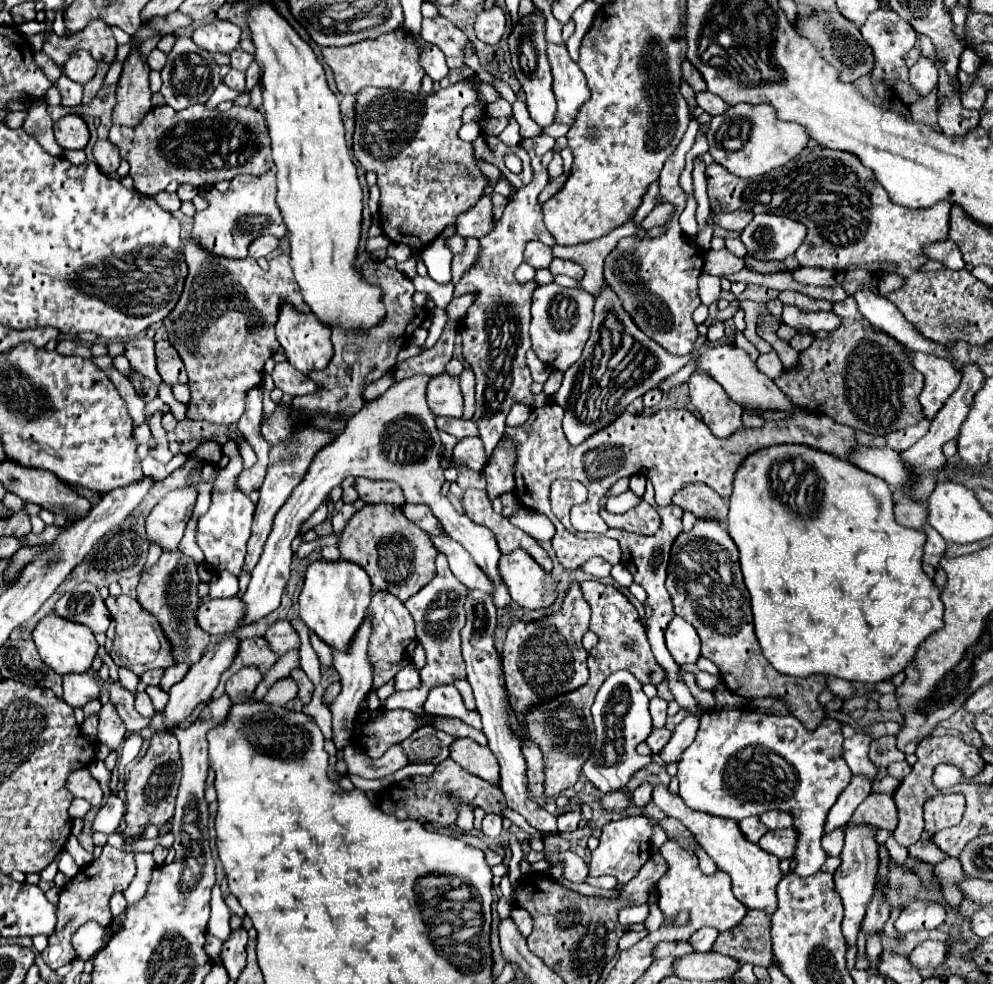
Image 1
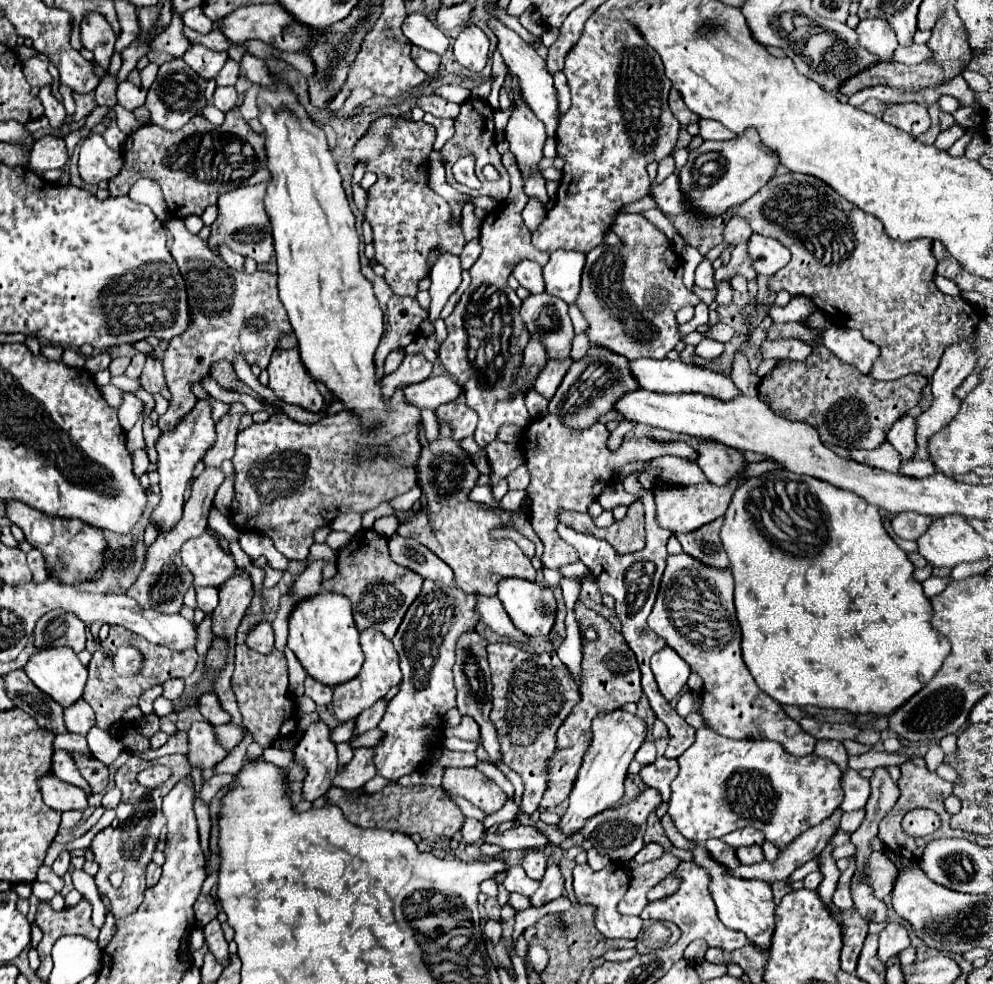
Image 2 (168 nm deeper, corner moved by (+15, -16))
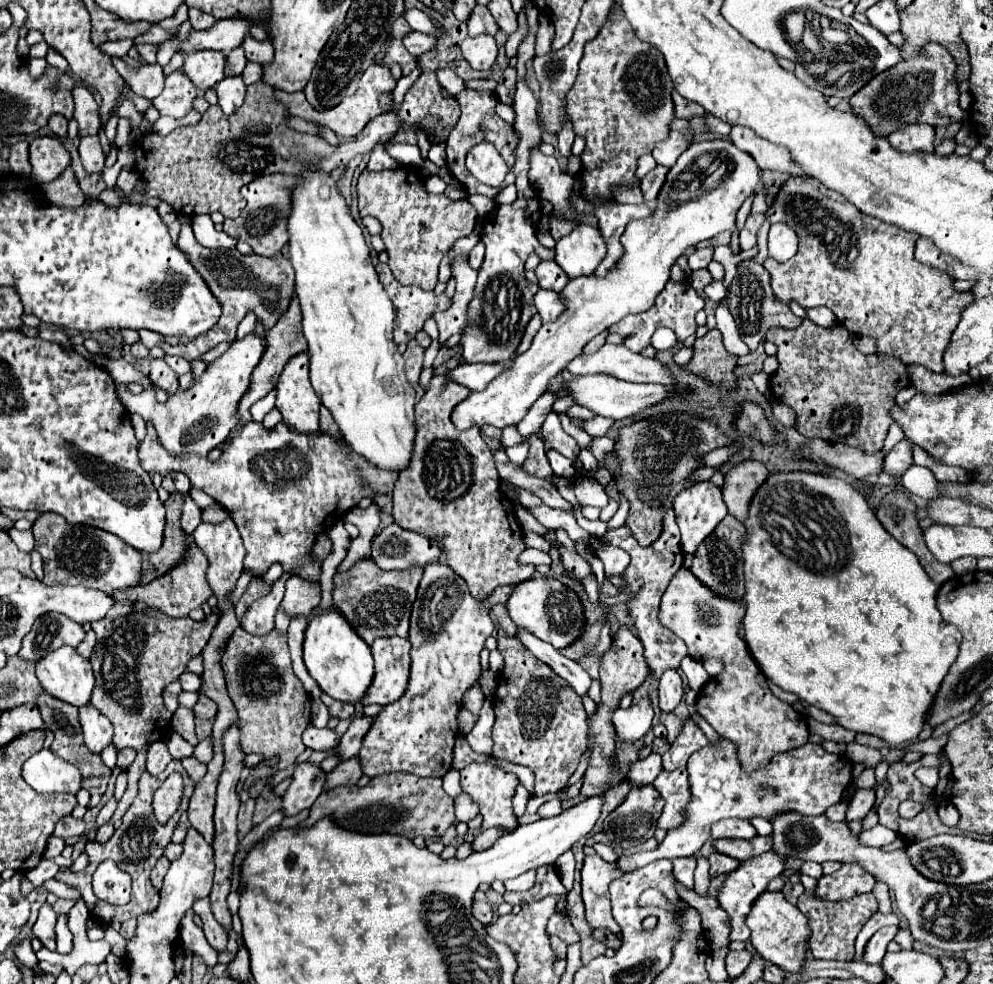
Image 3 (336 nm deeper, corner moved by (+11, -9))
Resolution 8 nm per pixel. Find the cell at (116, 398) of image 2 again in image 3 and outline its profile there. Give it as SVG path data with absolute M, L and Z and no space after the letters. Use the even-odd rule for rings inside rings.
M251 333L245 335L243 339L233 341L231 347L219 359L207 365L203 375L189 389L179 389L179 393L169 397L165 403L157 403L157 388L153 385L145 387L139 395L131 395L125 389L125 385L119 385L117 395L129 413L139 413L145 421L153 421L161 445L171 455L179 453L209 455L209 451L221 445L229 437L229 433L237 427L237 401L241 401L245 389L249 389L251 373L257 367L257 361L261 361L263 353L265 353L265 337Z

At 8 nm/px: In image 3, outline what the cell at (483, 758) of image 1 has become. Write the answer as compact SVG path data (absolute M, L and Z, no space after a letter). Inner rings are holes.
M473 763L465 769L461 769L461 787L465 793L469 793L473 797L473 801L477 801L477 805L481 809L481 815L483 815L481 829L501 827L503 831L513 831L515 827L519 827L517 817L513 813L513 803L511 803L517 785L519 785L519 779L515 773L509 773L491 763Z

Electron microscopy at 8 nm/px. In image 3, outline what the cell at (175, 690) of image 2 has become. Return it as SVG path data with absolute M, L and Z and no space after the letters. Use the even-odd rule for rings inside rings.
M185 671L185 673L179 677L179 683L181 683L183 691L199 691L199 687L201 687L201 677L195 675L195 673Z

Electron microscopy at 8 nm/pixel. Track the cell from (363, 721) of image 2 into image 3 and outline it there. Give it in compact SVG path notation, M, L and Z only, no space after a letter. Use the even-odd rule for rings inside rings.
M357 717L357 719L351 719L351 725L347 729L347 733L341 737L339 745L337 745L337 757L341 761L347 761L351 757L355 757L361 749L361 741L367 733L367 729L371 727L371 721L373 717Z

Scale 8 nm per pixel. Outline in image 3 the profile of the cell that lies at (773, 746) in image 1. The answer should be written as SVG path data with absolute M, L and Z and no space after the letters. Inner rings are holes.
M721 739L717 745L707 745L699 753L693 753L687 763L689 783L691 783L691 803L685 807L685 823L677 829L667 831L665 841L653 851L639 851L631 855L621 855L615 865L619 871L627 873L645 863L657 859L675 859L691 857L701 849L705 841L711 839L711 825L725 817L749 819L761 815L765 819L781 811L799 811L805 815L823 815L831 805L841 801L843 791L851 783L851 761L845 755L827 753L821 745L805 743L803 747L779 753L771 763L755 773L745 773L737 761L737 749L727 739Z

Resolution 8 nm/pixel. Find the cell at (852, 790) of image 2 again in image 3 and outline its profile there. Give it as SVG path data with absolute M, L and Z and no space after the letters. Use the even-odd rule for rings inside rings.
M865 789L855 791L855 795L849 801L845 821L847 823L849 821L861 821L869 813L869 809L873 807L873 803L875 803L875 789L873 791L865 791Z

